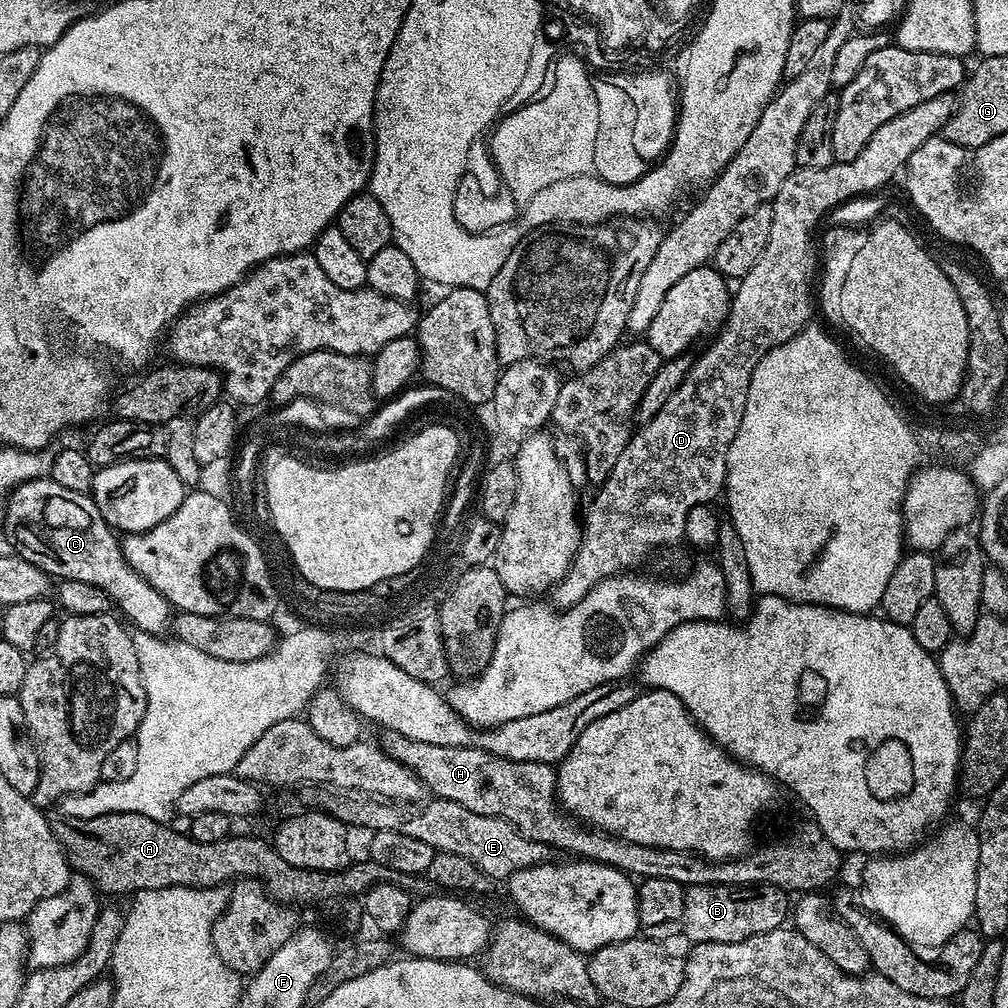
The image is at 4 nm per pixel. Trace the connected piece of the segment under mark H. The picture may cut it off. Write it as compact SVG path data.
M385 731L383 735L382 749L386 755L413 772L433 797L458 802L458 806L466 806L466 810L474 814L497 816L498 819L513 824L526 838L541 839L542 833L532 828L532 823L536 820L535 814L528 812L525 816L519 816L516 811L520 808L523 796L528 800L536 800L539 796L544 800L557 799L553 765L514 762L481 748L430 746L430 742L414 742L414 738L406 738L397 732Z

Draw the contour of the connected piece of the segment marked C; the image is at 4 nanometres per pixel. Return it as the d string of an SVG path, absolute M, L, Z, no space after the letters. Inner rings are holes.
M51 478L26 481L14 488L7 497L2 530L12 541L20 559L38 566L49 577L60 576L61 581L77 580L97 584L114 601L115 607L117 604L121 608L125 617L134 612L134 606L150 606L151 586L124 561L117 533L100 517L98 506L91 495L68 490Z

